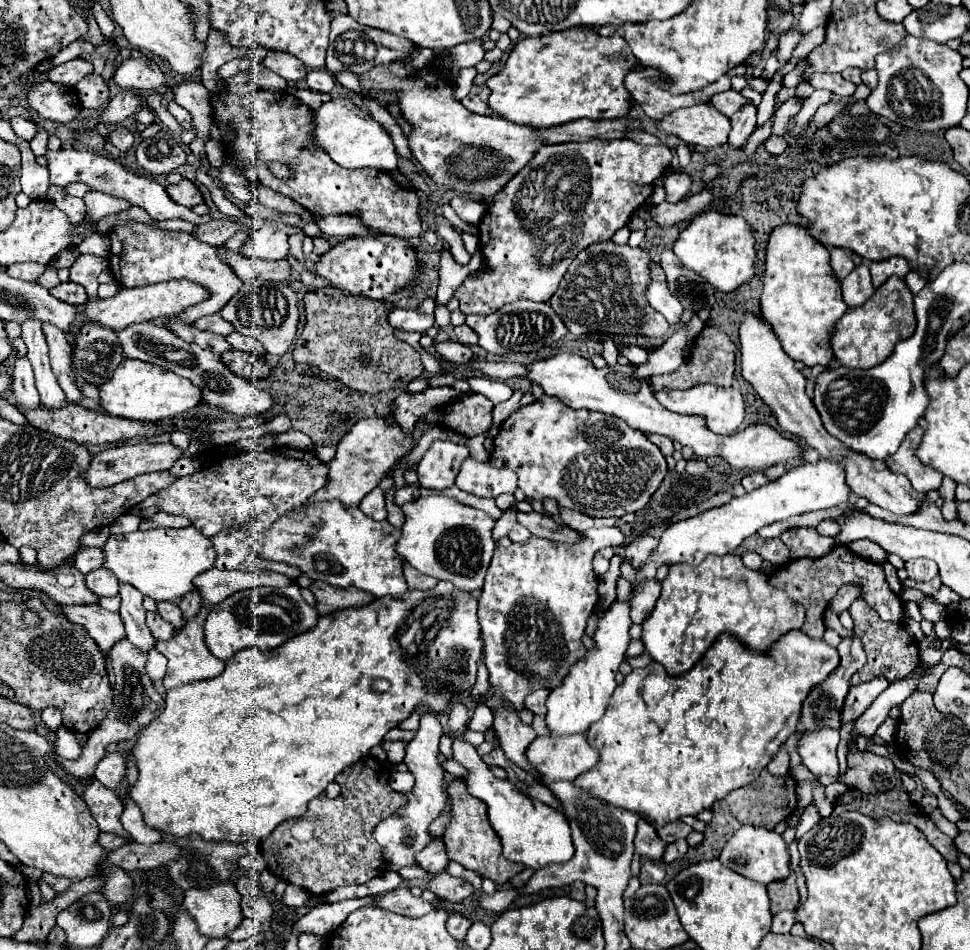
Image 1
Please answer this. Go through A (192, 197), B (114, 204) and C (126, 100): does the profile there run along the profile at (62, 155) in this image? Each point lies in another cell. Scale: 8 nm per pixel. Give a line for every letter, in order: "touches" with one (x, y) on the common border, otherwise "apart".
A: touches (175, 201)
B: touches (111, 195)
C: apart

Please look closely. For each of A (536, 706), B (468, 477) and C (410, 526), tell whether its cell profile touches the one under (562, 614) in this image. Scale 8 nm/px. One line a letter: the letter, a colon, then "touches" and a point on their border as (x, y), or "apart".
A: touches (532, 692)
B: apart
C: touches (486, 571)

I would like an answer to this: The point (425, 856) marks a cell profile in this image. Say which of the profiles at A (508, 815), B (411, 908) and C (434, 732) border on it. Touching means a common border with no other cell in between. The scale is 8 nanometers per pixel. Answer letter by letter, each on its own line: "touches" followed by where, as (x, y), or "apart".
A: apart
B: apart
C: touches (420, 850)

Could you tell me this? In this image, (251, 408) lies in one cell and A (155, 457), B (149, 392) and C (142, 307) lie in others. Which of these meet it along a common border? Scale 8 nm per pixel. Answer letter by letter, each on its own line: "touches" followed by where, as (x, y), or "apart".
A: apart
B: touches (170, 371)
C: touches (134, 323)

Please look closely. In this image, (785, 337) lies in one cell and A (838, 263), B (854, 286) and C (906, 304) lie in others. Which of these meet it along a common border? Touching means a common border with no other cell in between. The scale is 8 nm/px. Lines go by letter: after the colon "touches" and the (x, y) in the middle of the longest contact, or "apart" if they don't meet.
A: touches (832, 266)
B: touches (842, 296)
C: touches (832, 334)

